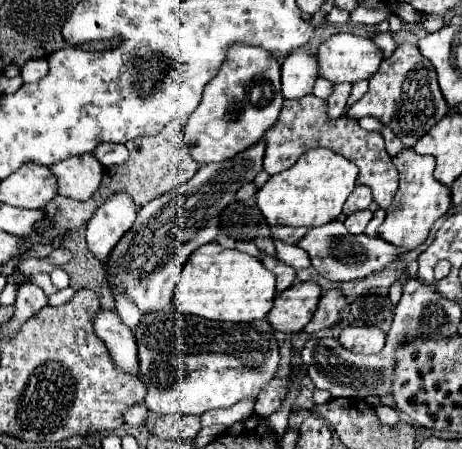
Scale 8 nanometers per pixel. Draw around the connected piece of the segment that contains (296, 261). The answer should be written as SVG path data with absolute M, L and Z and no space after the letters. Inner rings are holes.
M272 236L272 240L274 240L274 244L276 244L276 252L278 252L278 260L280 260L280 262L284 262L284 264L296 268L296 270L310 266L310 258L304 254L302 248L284 244L284 242L280 242L280 240L274 238L274 236Z

